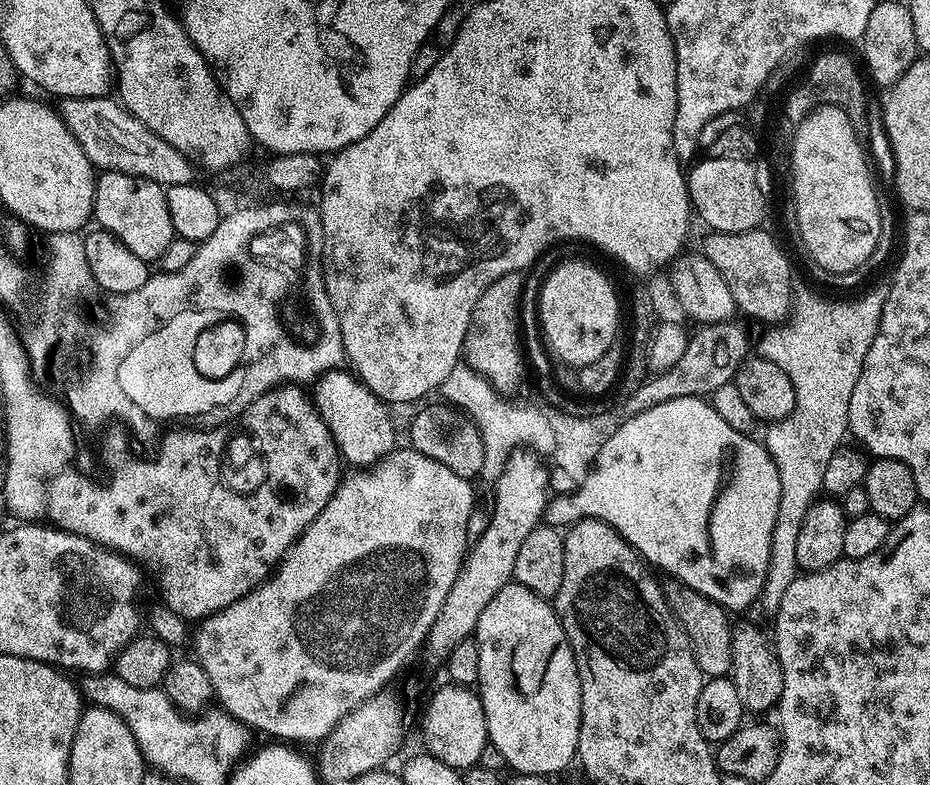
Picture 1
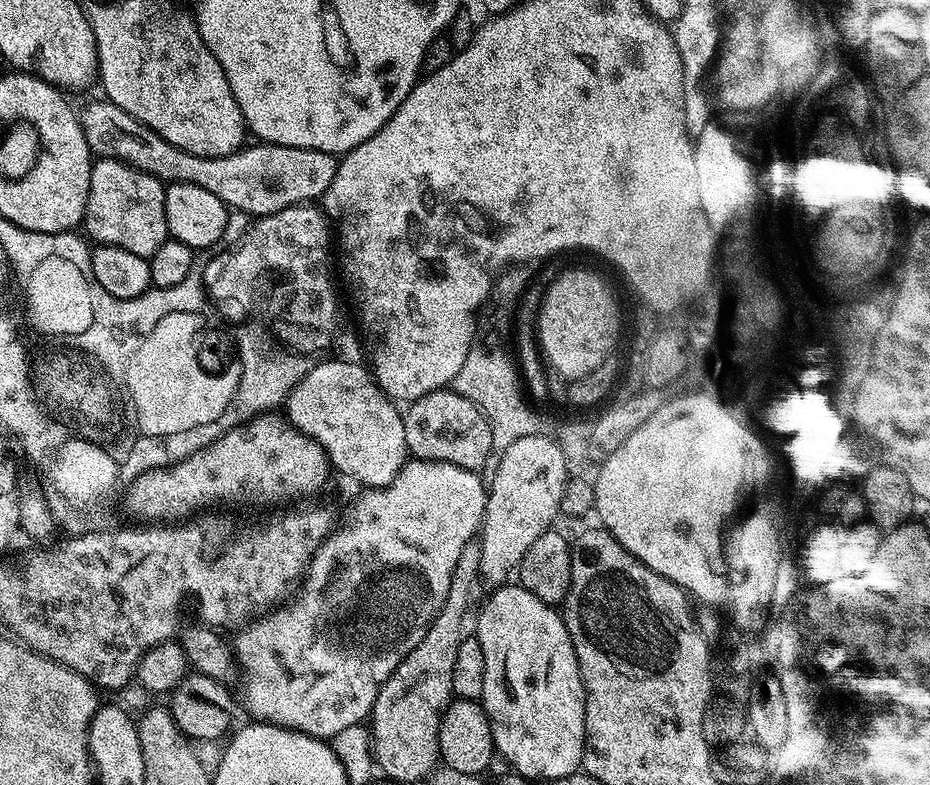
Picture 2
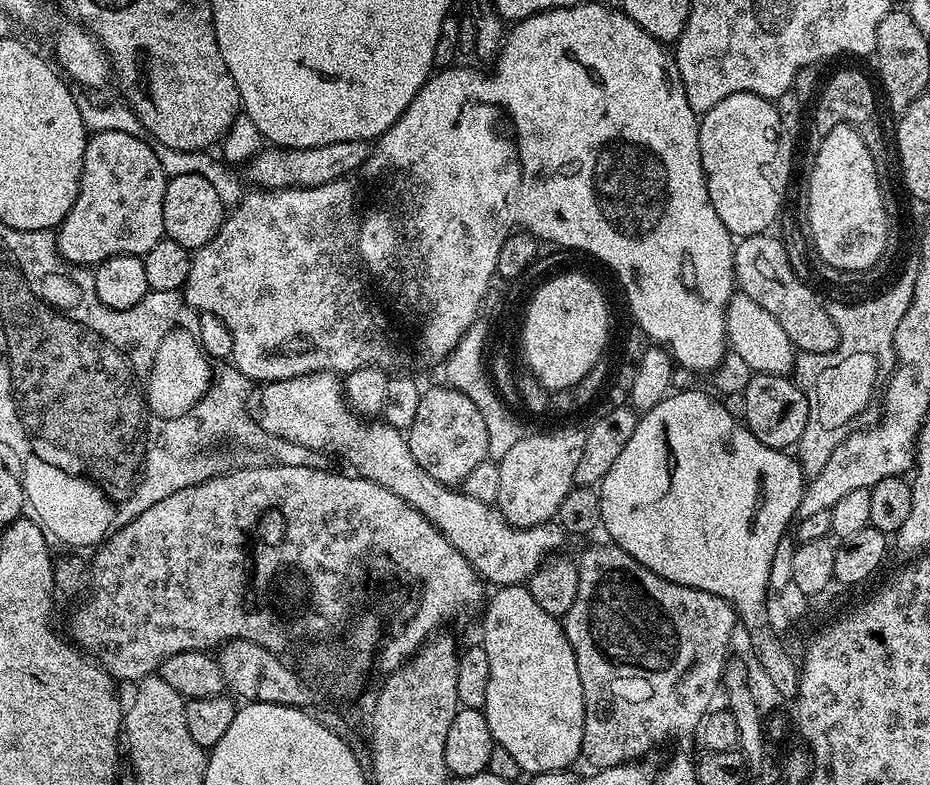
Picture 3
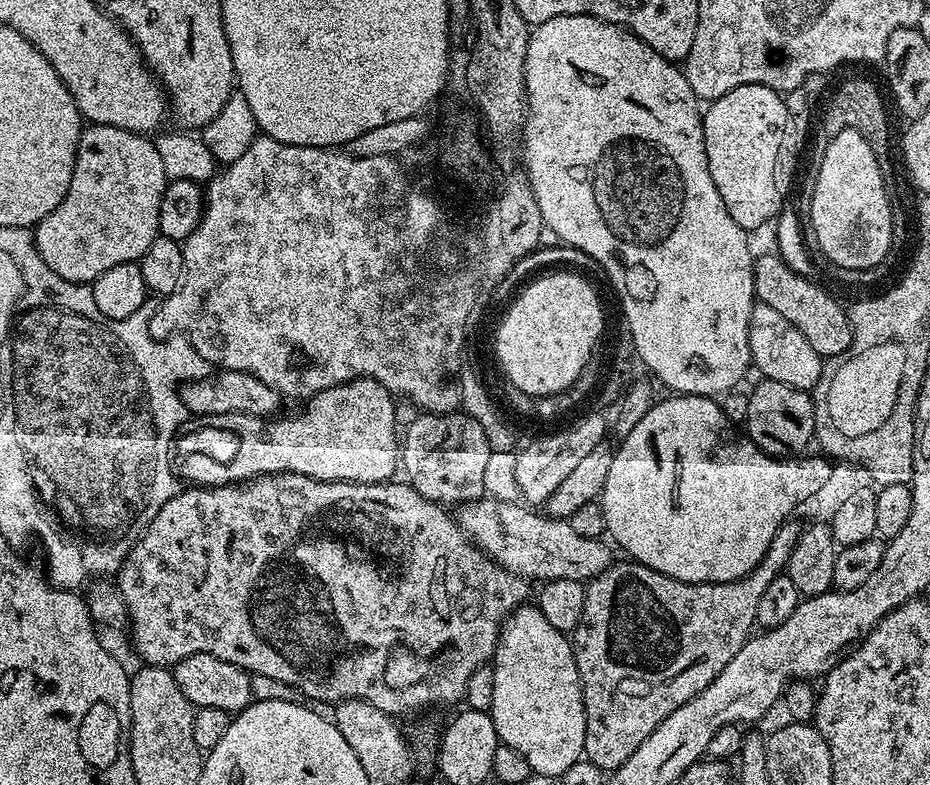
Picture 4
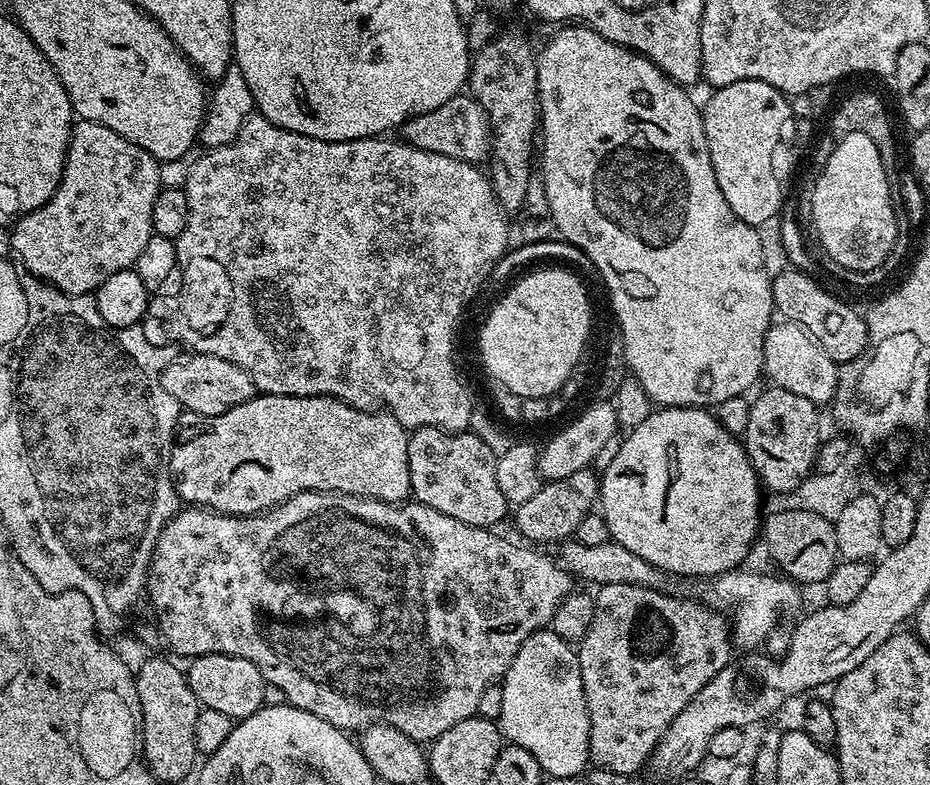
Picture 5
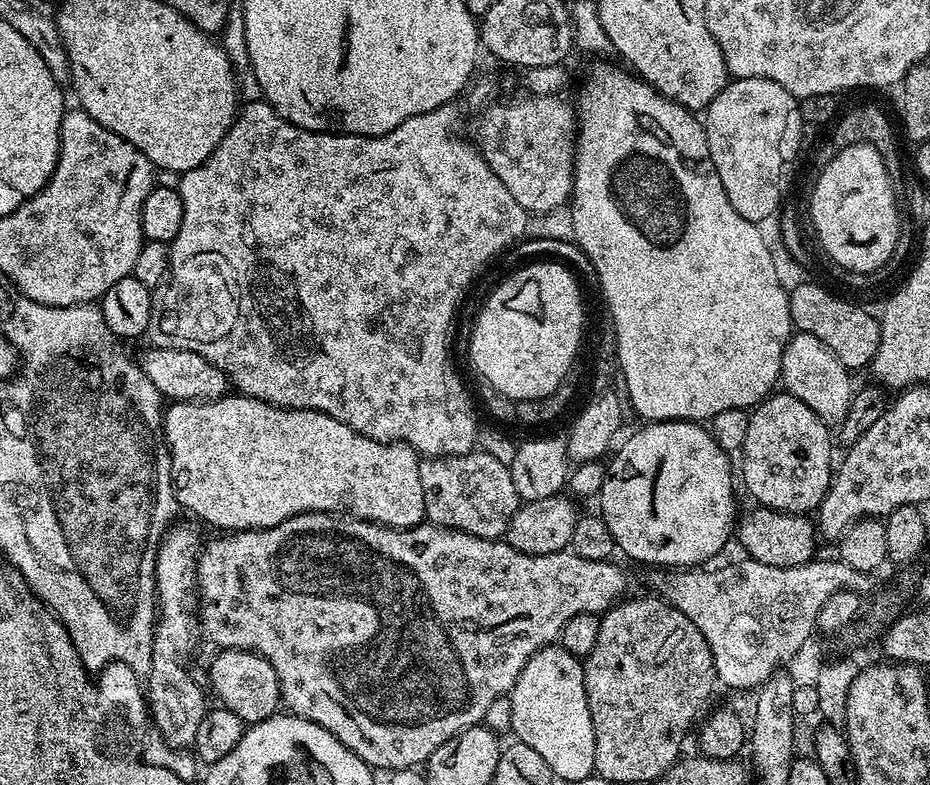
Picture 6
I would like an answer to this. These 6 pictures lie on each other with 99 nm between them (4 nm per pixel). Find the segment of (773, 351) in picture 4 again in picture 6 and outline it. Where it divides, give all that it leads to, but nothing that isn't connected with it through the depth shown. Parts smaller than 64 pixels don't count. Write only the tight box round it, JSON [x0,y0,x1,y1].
[780,331,854,426]

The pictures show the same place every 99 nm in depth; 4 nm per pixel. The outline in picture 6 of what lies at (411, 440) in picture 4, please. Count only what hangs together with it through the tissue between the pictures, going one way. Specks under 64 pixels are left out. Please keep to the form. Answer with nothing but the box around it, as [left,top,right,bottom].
[420,450,522,539]

